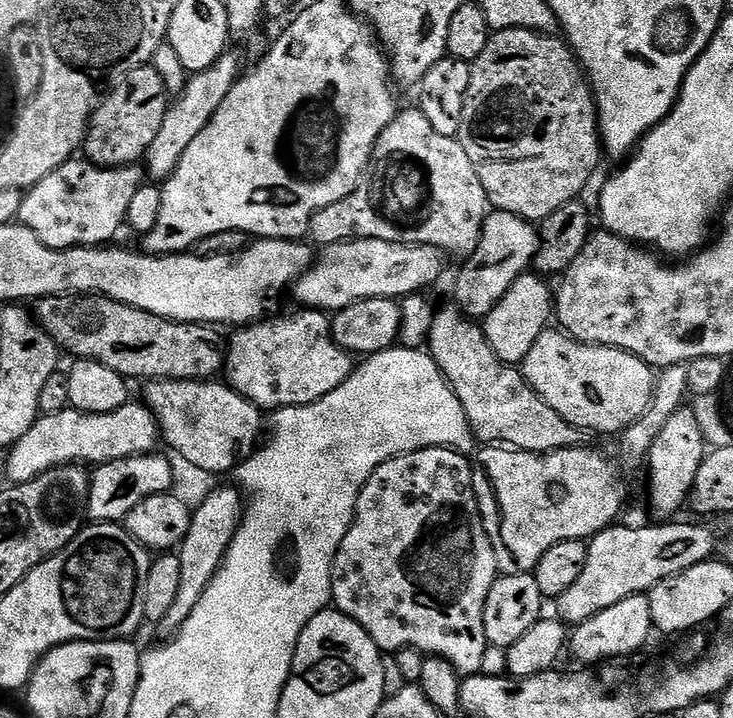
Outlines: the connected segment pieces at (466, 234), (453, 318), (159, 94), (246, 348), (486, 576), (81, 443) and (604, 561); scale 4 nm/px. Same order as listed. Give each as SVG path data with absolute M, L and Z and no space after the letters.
M412 106L405 112L397 111L390 126L382 130L359 186L342 202L314 214L308 236L313 245L319 246L345 244L348 240L385 240L425 244L467 258L478 246L488 207L486 190L459 139L438 134L426 122L426 114Z
M459 308L435 309L426 348L432 361L440 367L440 373L447 378L458 402L462 402L462 410L466 410L466 418L472 424L472 434L481 445L519 448L522 452L555 452L558 448L575 448L581 443L581 429L567 424L559 414L550 410L544 399L525 382L519 367L503 364L498 354L494 354L490 342L486 342L483 327L475 319L465 316Z
M151 66L135 68L127 76L119 81L120 84L109 96L103 97L102 103L96 109L88 126L88 134L84 137L82 152L87 159L98 165L100 168L127 168L145 159L150 142L162 130L162 122L166 118L170 107L170 93L164 85L162 74Z
M296 310L289 320L272 320L276 318L265 318L255 324L246 324L235 329L236 332L232 336L232 341L229 339L226 344L226 359L222 369L223 375L226 377L228 387L233 388L238 394L242 394L242 398L246 398L254 407L267 410L279 410L282 408L297 408L303 404L313 404L322 398L326 398L326 394L330 394L334 390L338 390L338 386L342 386L342 382L346 382L346 378L350 378L354 367L354 356L340 345L337 340L332 337L332 322L331 319L323 311L320 310Z
M423 448L417 452L396 456L382 466L378 466L378 470L370 474L366 486L362 486L358 494L356 517L348 527L346 538L342 538L338 546L338 554L332 563L331 603L335 611L346 614L354 622L358 622L358 626L362 626L362 630L366 630L366 634L370 634L370 638L379 646L381 653L395 654L404 648L413 648L423 652L425 657L437 656L450 662L450 666L454 666L454 670L460 673L461 677L479 676L484 671L484 655L490 646L486 638L484 611L486 598L490 598L490 586L494 586L498 575L494 546L484 528L484 519L480 517L480 504L474 494L472 466L473 461L455 448Z
M129 402L110 414L78 412L69 406L64 412L41 415L39 420L22 434L22 438L7 453L8 476L12 484L25 484L38 474L64 464L99 466L112 460L142 456L153 451L157 440L158 425L152 411L143 403Z
M623 522L611 528L603 528L587 541L588 553L582 574L562 594L558 601L559 619L569 626L594 618L606 606L651 592L652 587L698 562L713 559L716 536L700 524L676 524L677 522L652 522L649 528L627 528Z

